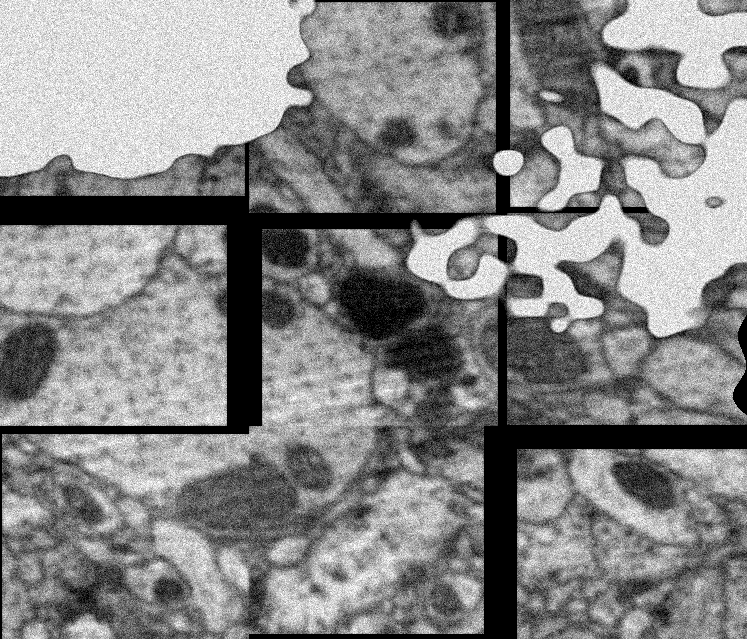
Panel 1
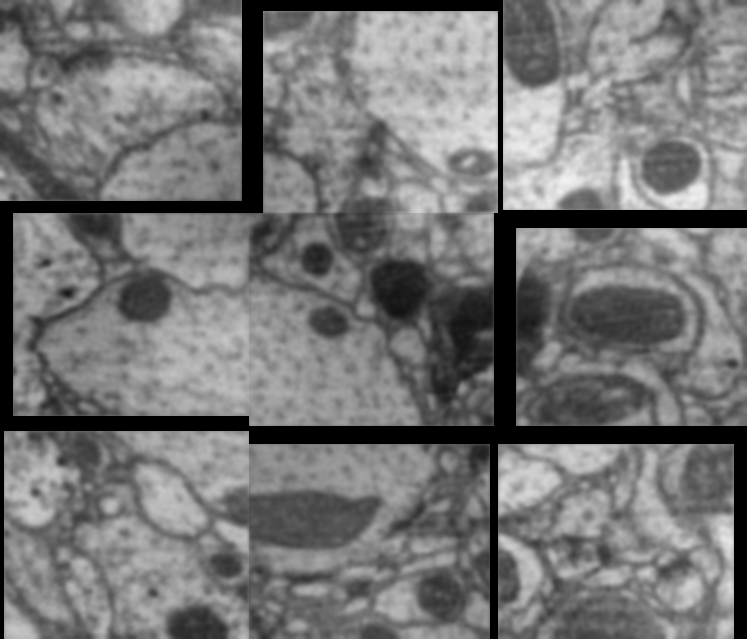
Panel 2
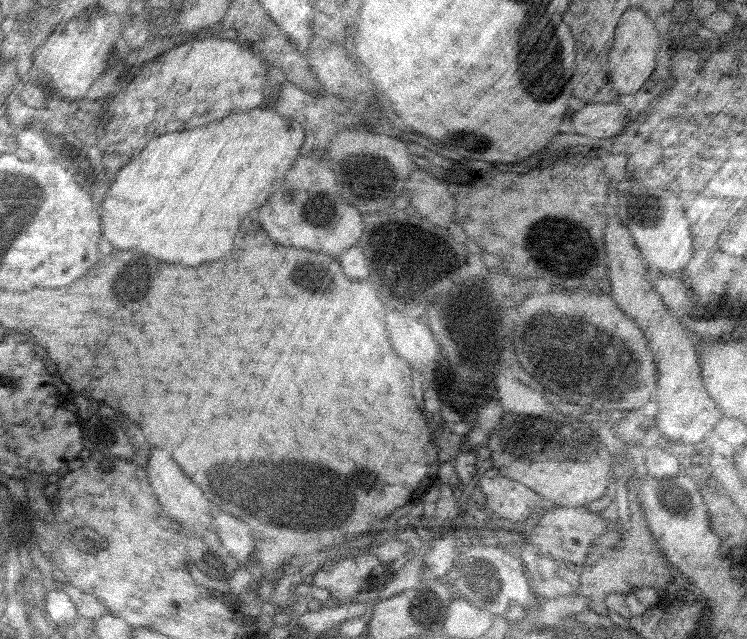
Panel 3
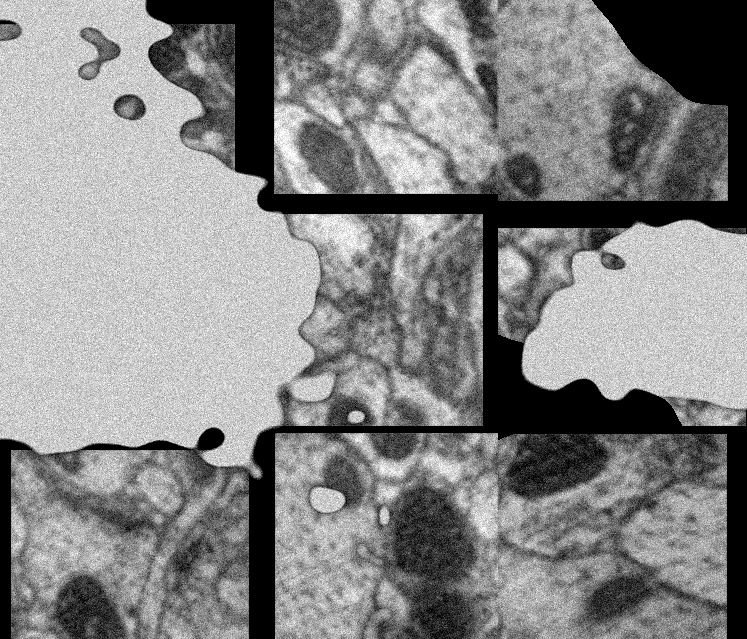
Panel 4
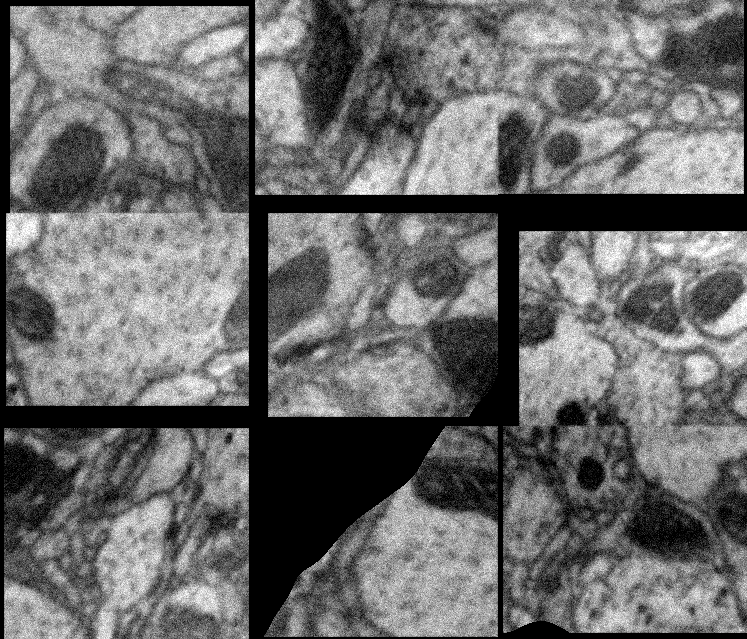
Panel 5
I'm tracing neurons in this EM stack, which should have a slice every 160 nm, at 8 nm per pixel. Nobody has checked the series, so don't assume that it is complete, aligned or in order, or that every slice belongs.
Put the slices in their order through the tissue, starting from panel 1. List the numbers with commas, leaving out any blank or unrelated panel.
1, 4, 3, 2, 5

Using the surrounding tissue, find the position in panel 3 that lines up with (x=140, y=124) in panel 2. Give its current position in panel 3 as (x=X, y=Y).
(x=187, y=104)

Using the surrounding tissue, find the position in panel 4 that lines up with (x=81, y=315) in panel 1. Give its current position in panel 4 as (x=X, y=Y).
(x=658, y=597)

